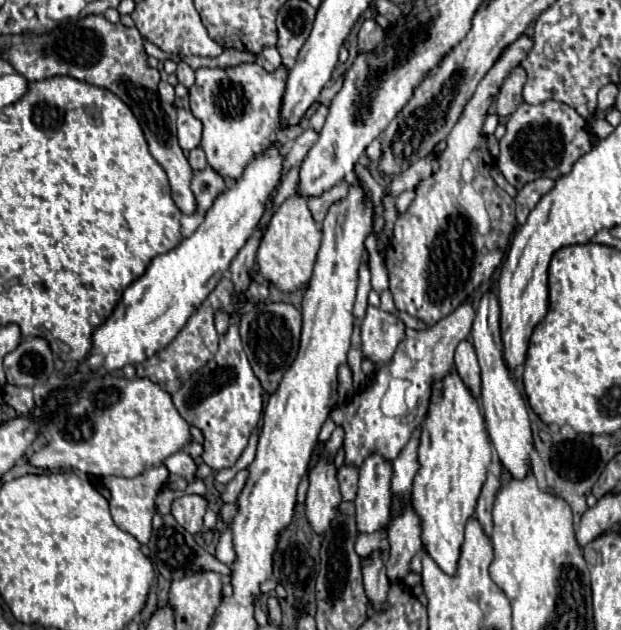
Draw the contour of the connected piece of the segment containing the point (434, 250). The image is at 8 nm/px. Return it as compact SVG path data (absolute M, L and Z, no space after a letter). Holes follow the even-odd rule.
M522 34L510 46L506 46L496 60L496 64L488 70L488 74L480 80L474 96L464 108L462 118L448 134L446 149L438 156L440 170L436 176L420 182L416 186L416 198L410 208L398 216L394 224L394 236L385 253L385 265L390 280L390 292L394 296L394 304L398 310L404 310L426 324L436 324L444 316L448 316L454 308L458 308L482 282L490 280L496 266L502 262L510 234L514 234L518 222L514 216L514 200L498 188L498 184L490 176L490 168L494 166L494 158L488 152L486 136L482 132L482 124L490 110L490 104L498 90L502 88L508 74L520 66L520 62L532 50L532 38ZM462 162L474 162L474 180L472 186L482 194L486 202L486 210L490 216L490 232L480 234L472 228L466 212L458 204L460 188L464 186L460 170Z

